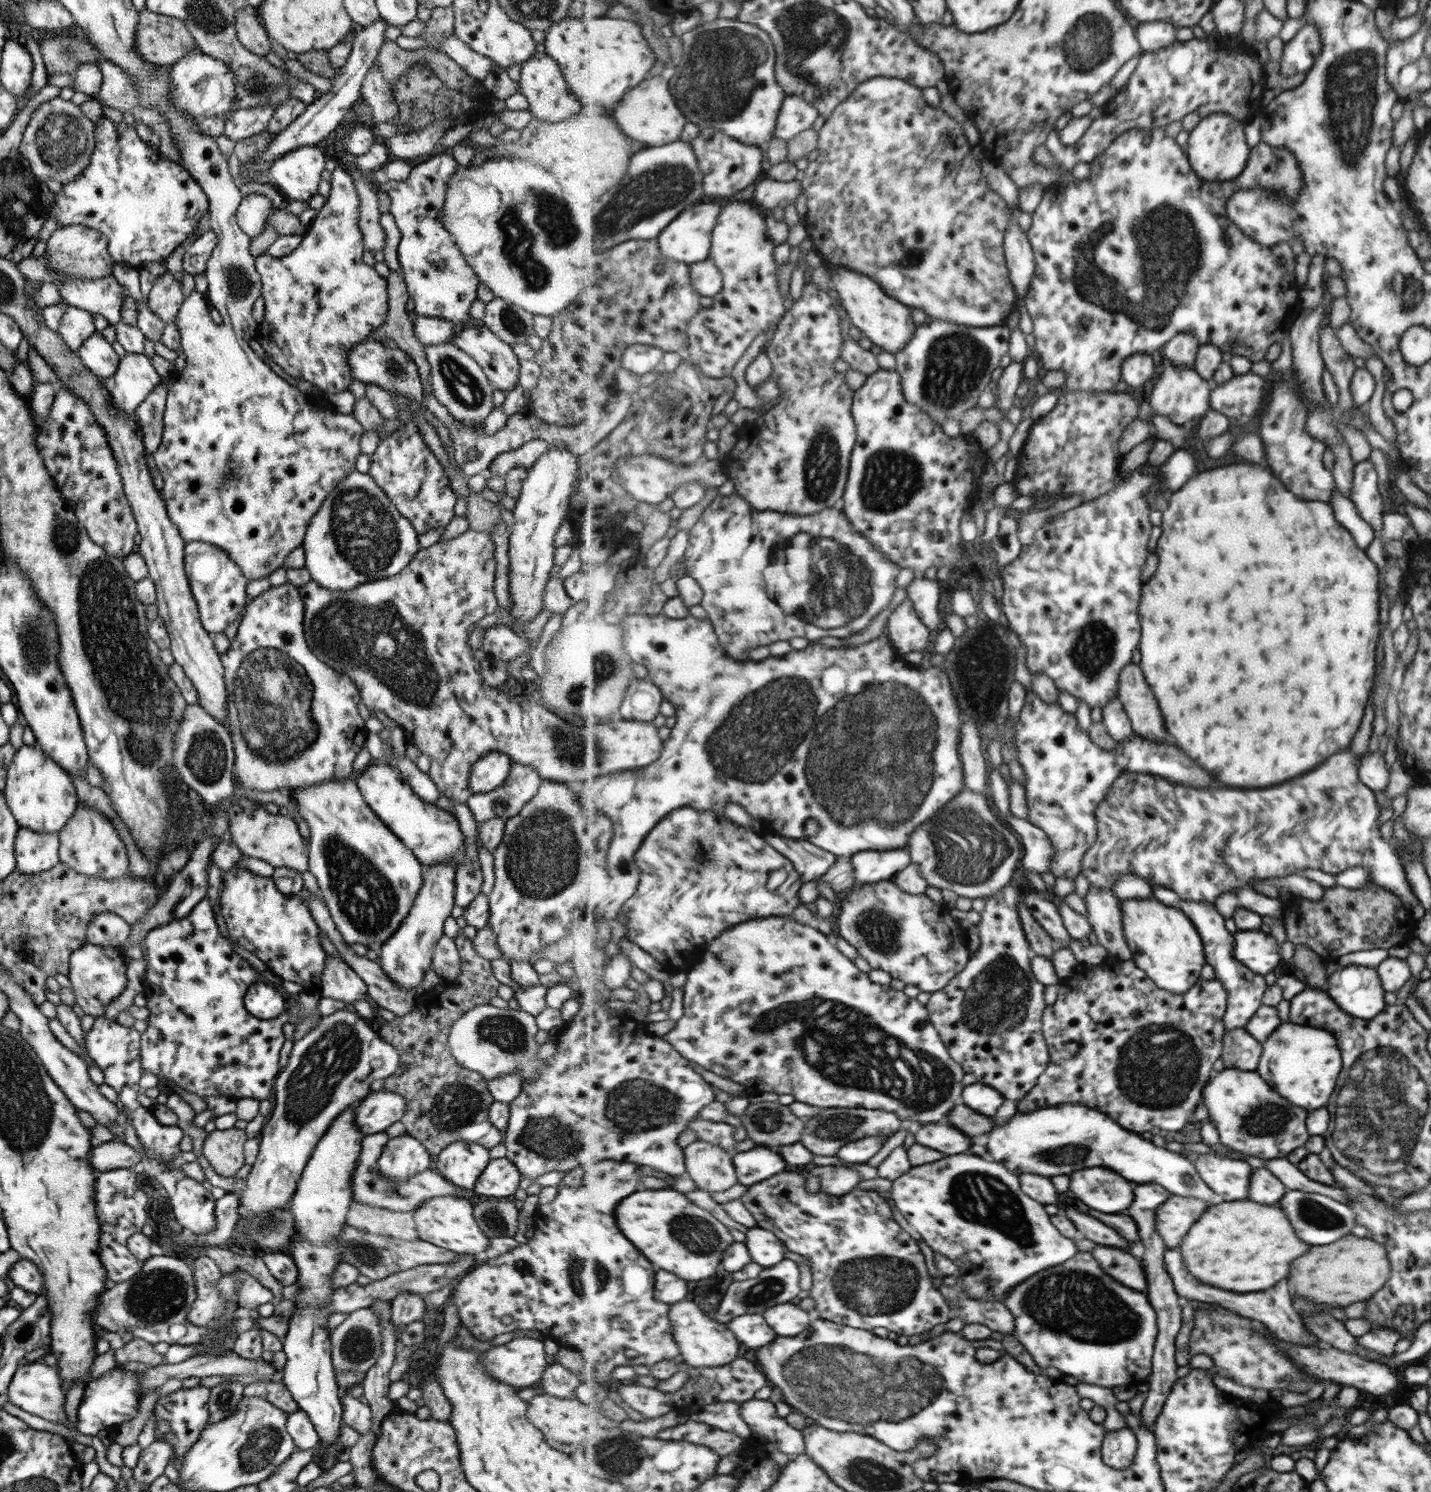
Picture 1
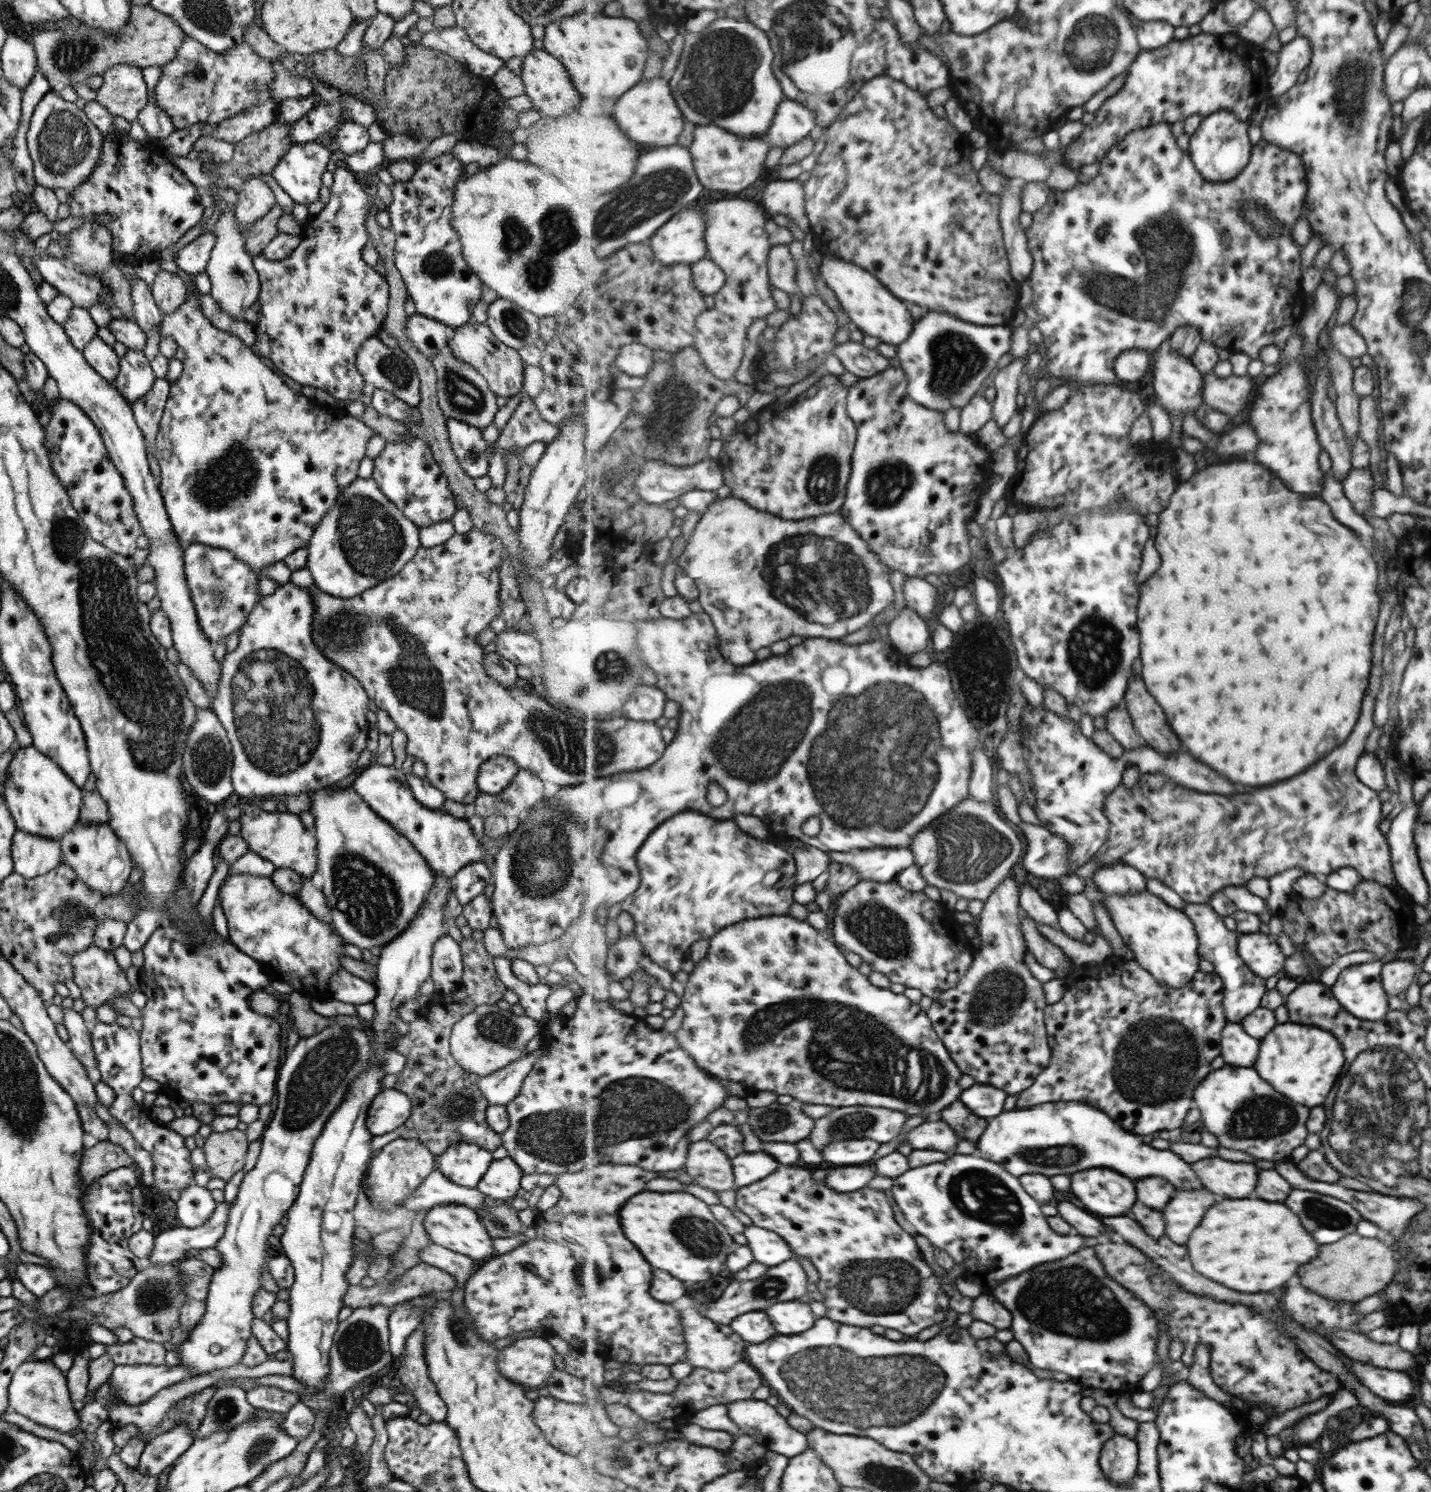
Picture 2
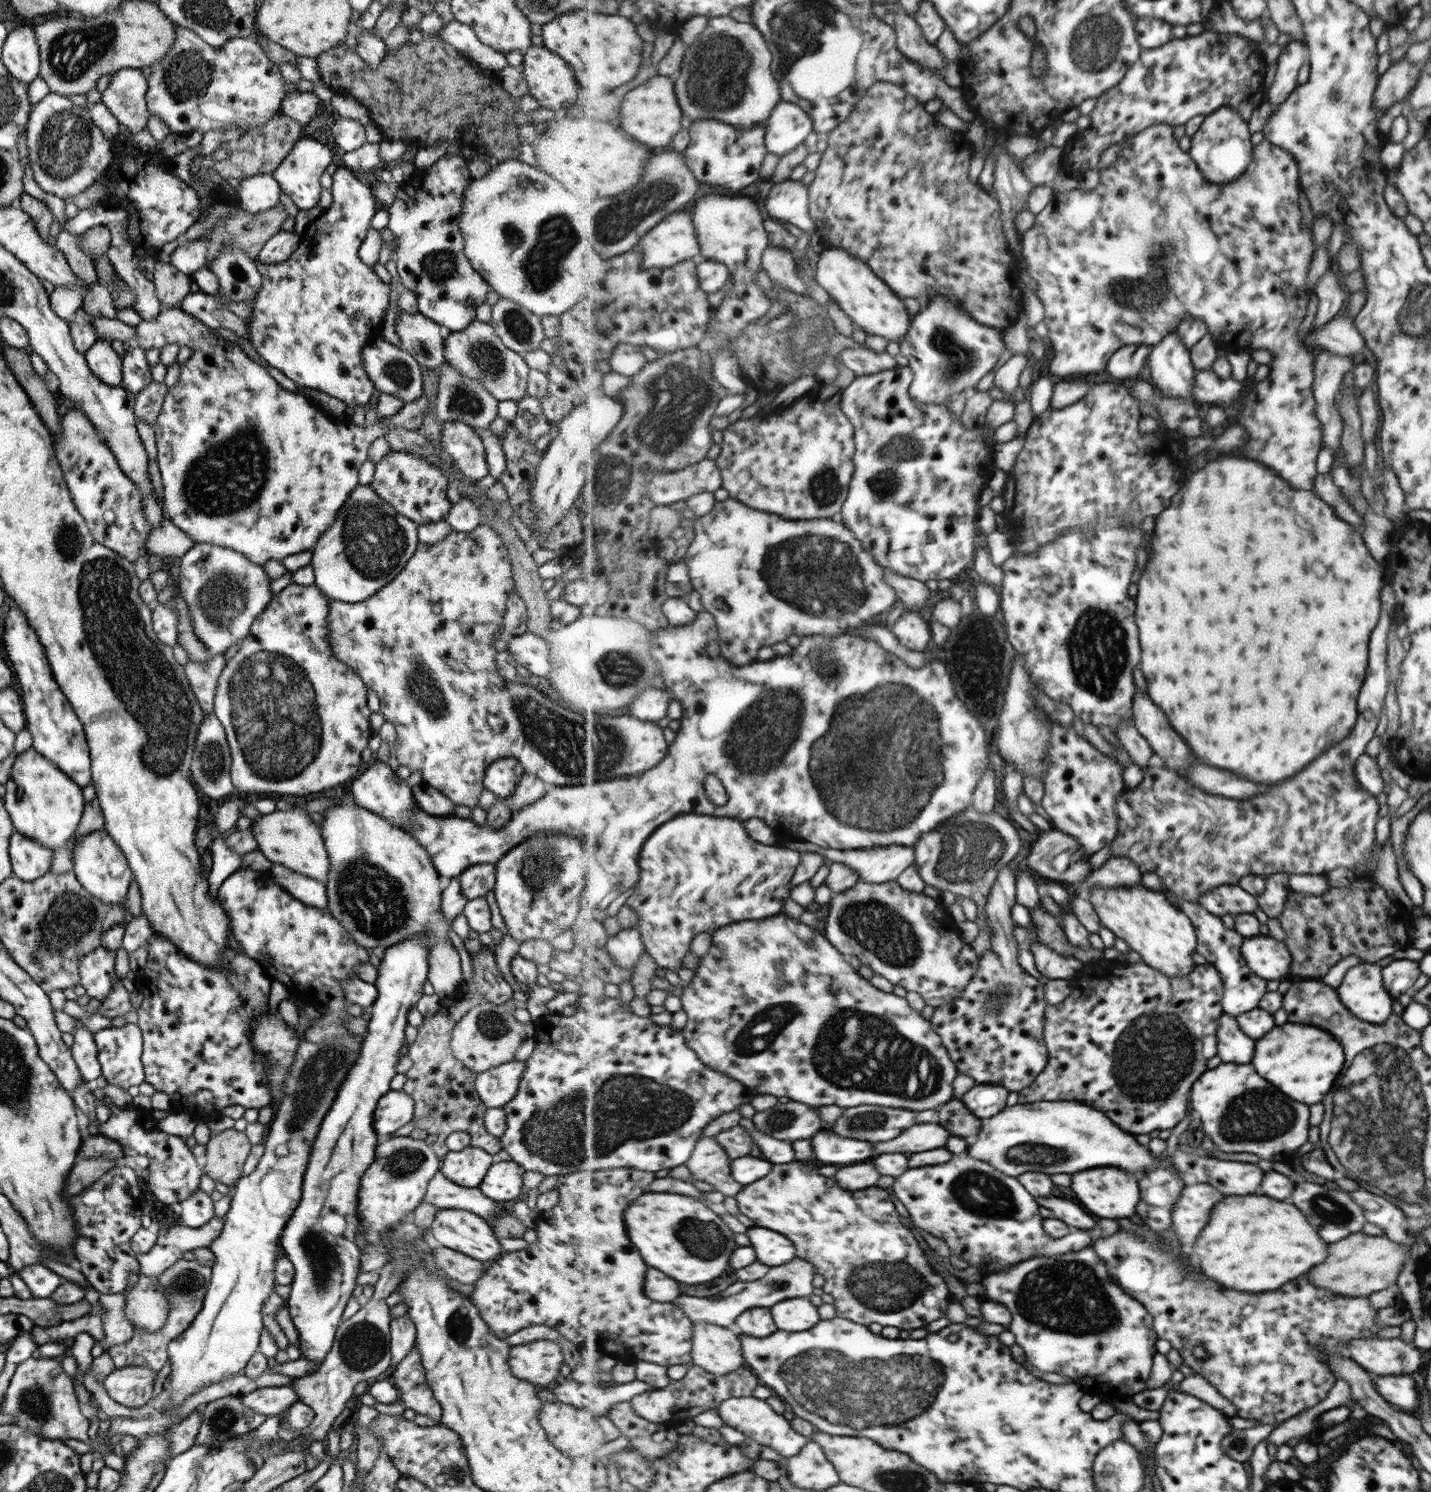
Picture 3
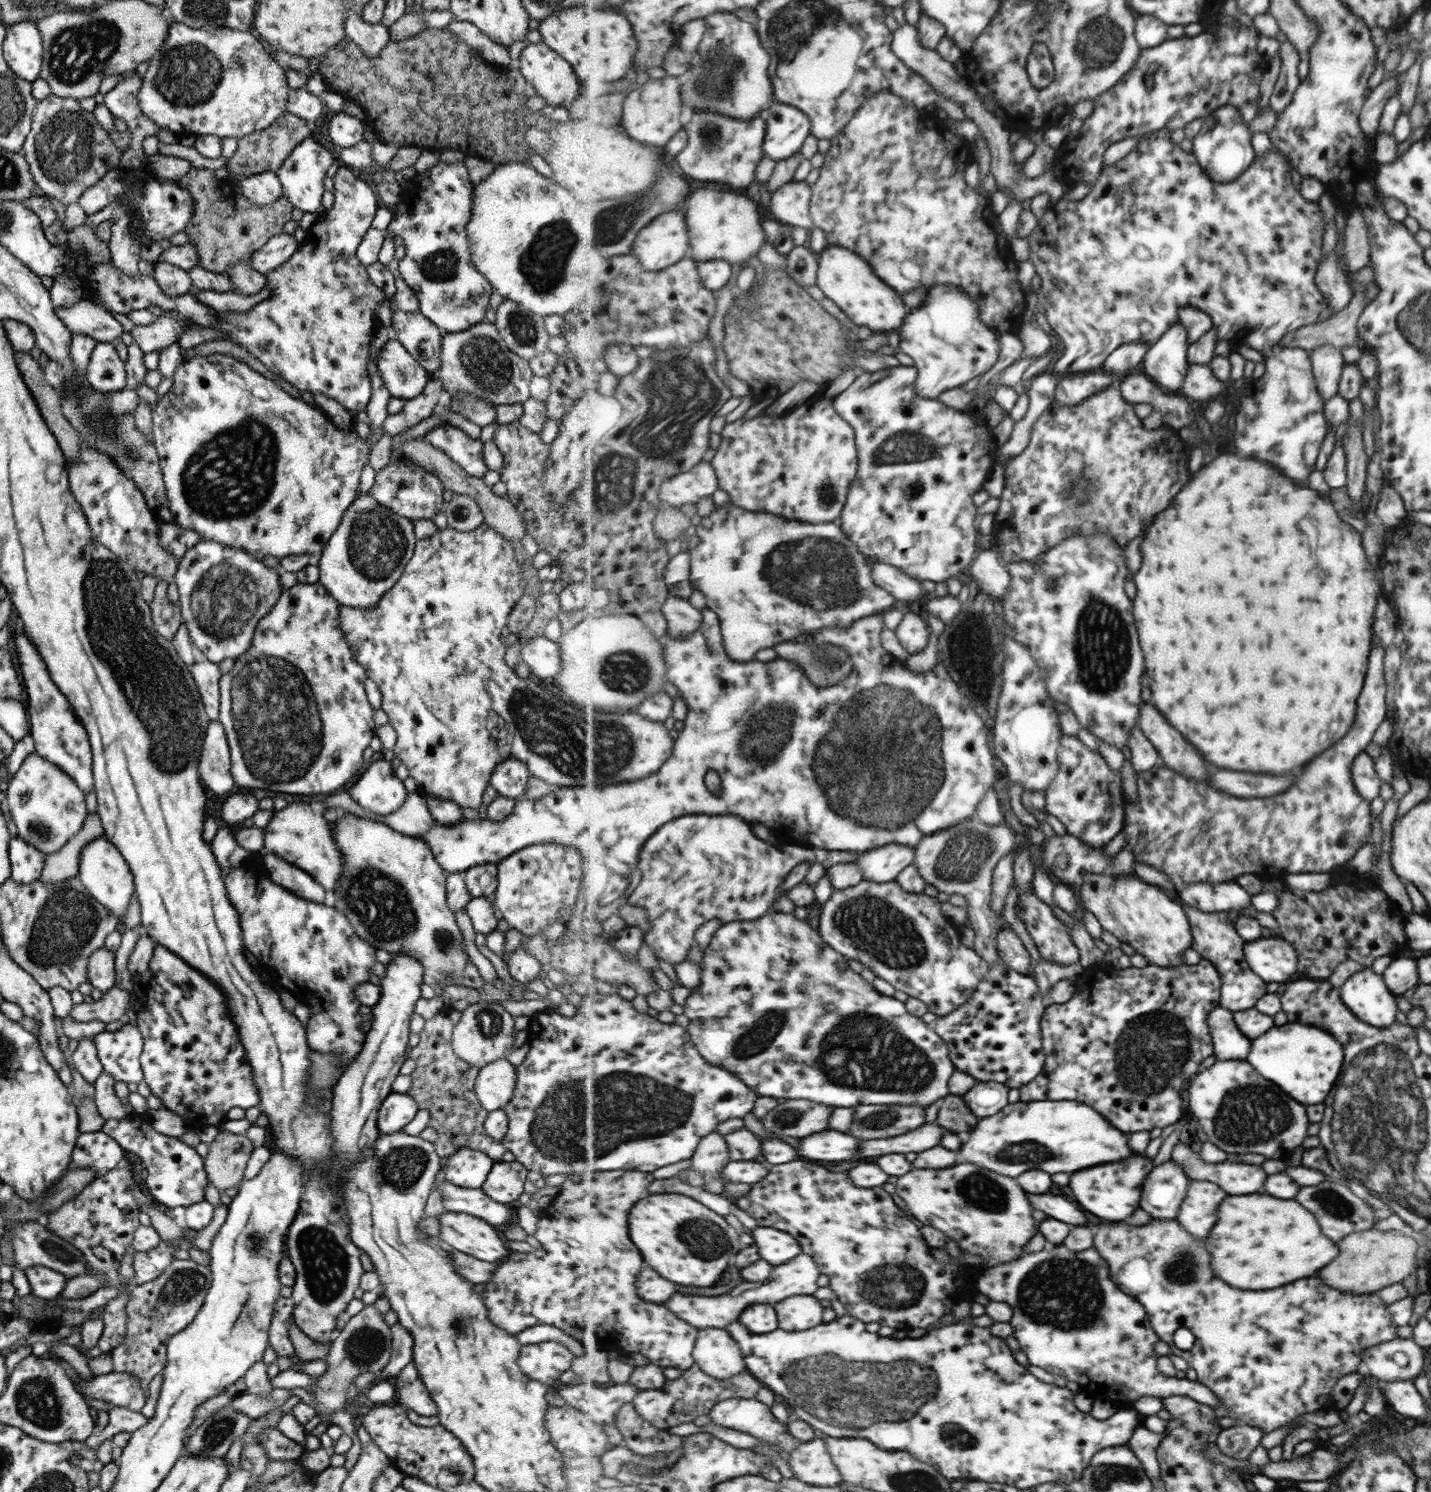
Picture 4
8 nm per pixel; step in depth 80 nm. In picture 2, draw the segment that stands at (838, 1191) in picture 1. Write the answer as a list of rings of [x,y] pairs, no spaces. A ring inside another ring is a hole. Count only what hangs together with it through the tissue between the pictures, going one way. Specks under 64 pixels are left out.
[[[867,1163],[861,1166],[831,1167],[828,1166],[825,1183],[835,1191],[853,1193],[867,1187],[867,1184],[877,1176],[876,1170],[867,1168]]]

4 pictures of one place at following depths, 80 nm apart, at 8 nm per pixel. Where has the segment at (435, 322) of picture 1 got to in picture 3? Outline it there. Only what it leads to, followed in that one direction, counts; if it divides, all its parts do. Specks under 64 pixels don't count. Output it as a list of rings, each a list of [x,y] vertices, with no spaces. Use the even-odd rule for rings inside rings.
[[[400,313],[394,324],[401,349],[432,371],[444,361],[443,341],[450,330],[435,324],[421,313]]]

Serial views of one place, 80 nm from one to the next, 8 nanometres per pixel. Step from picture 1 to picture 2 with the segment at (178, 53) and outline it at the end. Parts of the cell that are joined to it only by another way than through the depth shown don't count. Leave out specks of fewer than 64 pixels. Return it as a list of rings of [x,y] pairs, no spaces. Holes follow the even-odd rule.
[[[146,3],[129,6],[130,17],[121,27],[118,36],[106,36],[98,28],[89,28],[85,23],[63,28],[36,27],[31,43],[36,54],[36,68],[47,79],[50,89],[57,93],[71,82],[85,84],[85,78],[98,74],[113,65],[133,65],[140,69],[146,66],[163,66],[169,62],[181,46],[184,32],[166,14],[153,10]]]

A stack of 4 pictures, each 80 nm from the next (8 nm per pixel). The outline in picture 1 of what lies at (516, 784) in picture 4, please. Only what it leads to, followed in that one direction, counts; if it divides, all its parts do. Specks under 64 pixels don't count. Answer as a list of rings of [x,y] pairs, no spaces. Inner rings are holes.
[[[501,752],[483,754],[469,769],[468,789],[472,794],[486,793],[504,782],[511,762]]]

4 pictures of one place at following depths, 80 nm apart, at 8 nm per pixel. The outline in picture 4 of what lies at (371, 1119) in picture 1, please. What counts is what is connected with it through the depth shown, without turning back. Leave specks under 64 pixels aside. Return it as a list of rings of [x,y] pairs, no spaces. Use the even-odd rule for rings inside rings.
[[[389,1093],[379,1105],[376,1114],[378,1132],[399,1132],[417,1112],[415,1101],[407,1093]]]

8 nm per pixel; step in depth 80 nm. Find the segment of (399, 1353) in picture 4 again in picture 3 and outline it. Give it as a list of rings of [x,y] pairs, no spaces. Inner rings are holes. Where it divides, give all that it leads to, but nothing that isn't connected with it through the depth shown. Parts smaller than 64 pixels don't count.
[[[407,1315],[392,1318],[388,1324],[390,1371],[411,1350],[414,1344],[416,1328]]]

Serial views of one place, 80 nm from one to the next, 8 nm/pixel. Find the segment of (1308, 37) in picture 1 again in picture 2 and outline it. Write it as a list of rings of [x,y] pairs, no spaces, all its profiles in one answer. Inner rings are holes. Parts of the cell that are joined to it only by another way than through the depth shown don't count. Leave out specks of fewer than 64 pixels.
[[[1301,35],[1280,46],[1276,69],[1267,79],[1272,98],[1287,92],[1295,84],[1295,78],[1308,67],[1311,53],[1308,40]]]

